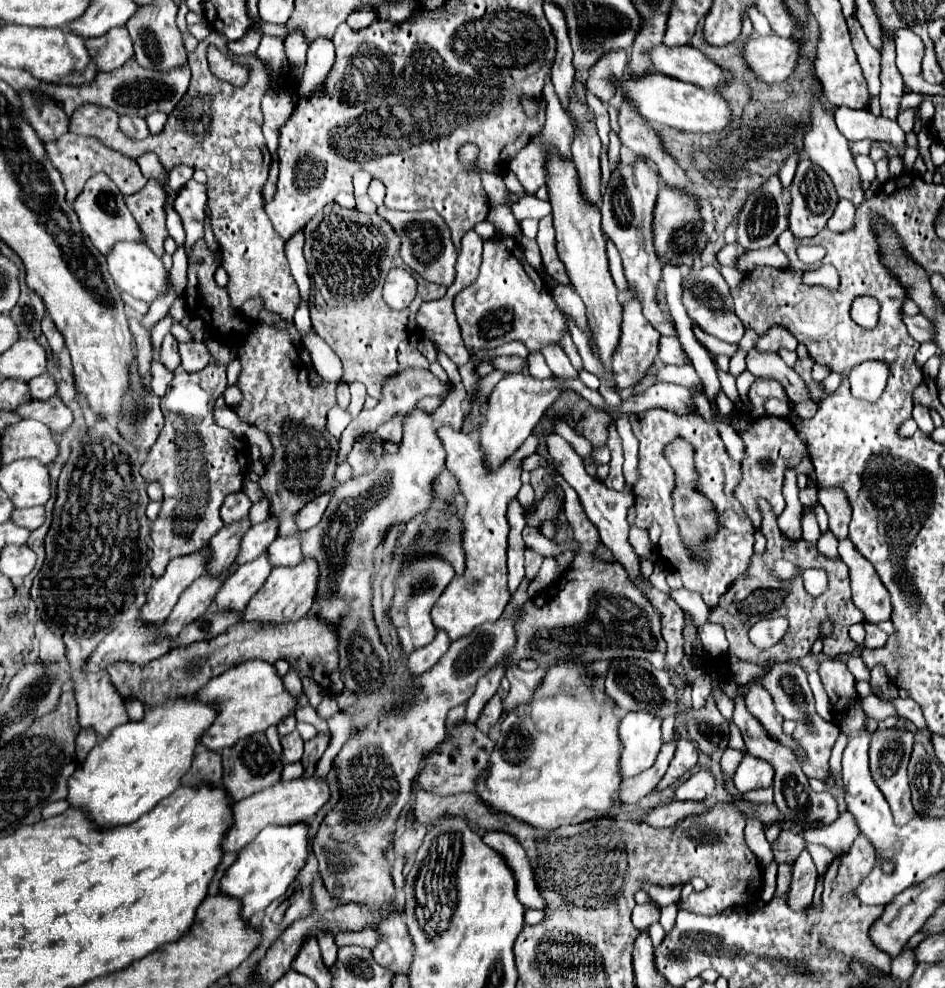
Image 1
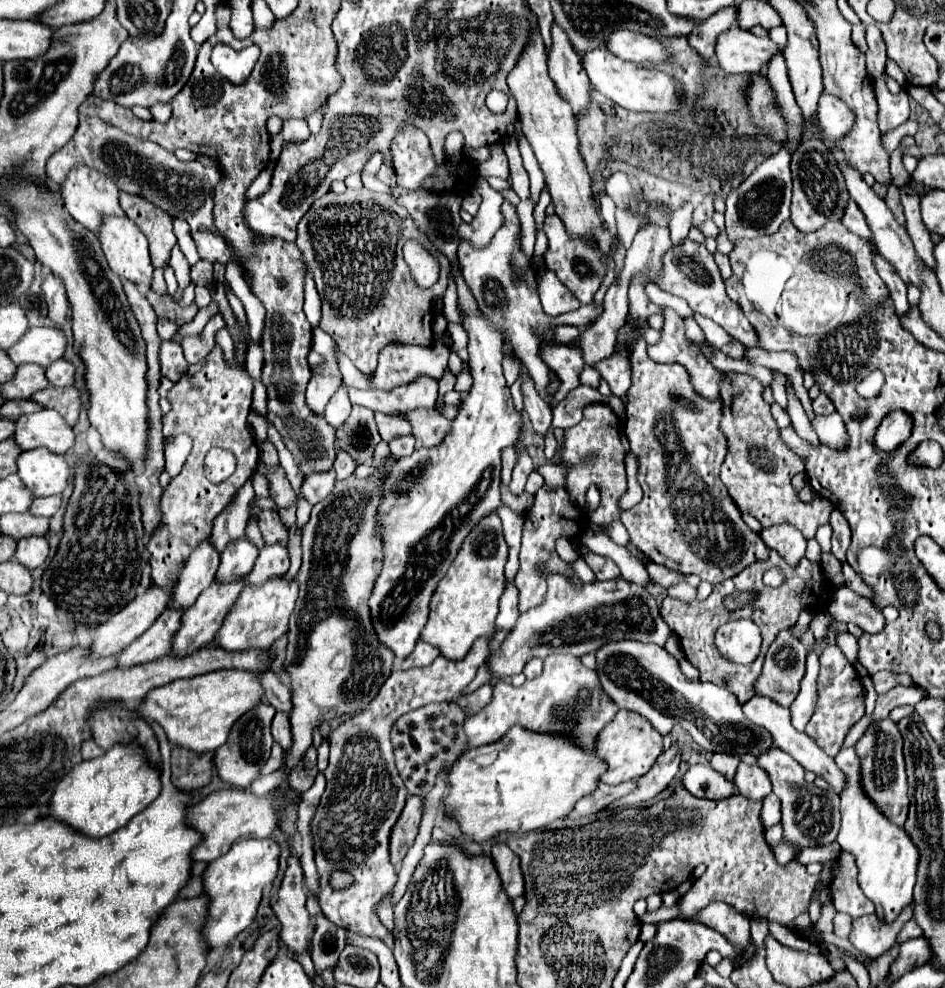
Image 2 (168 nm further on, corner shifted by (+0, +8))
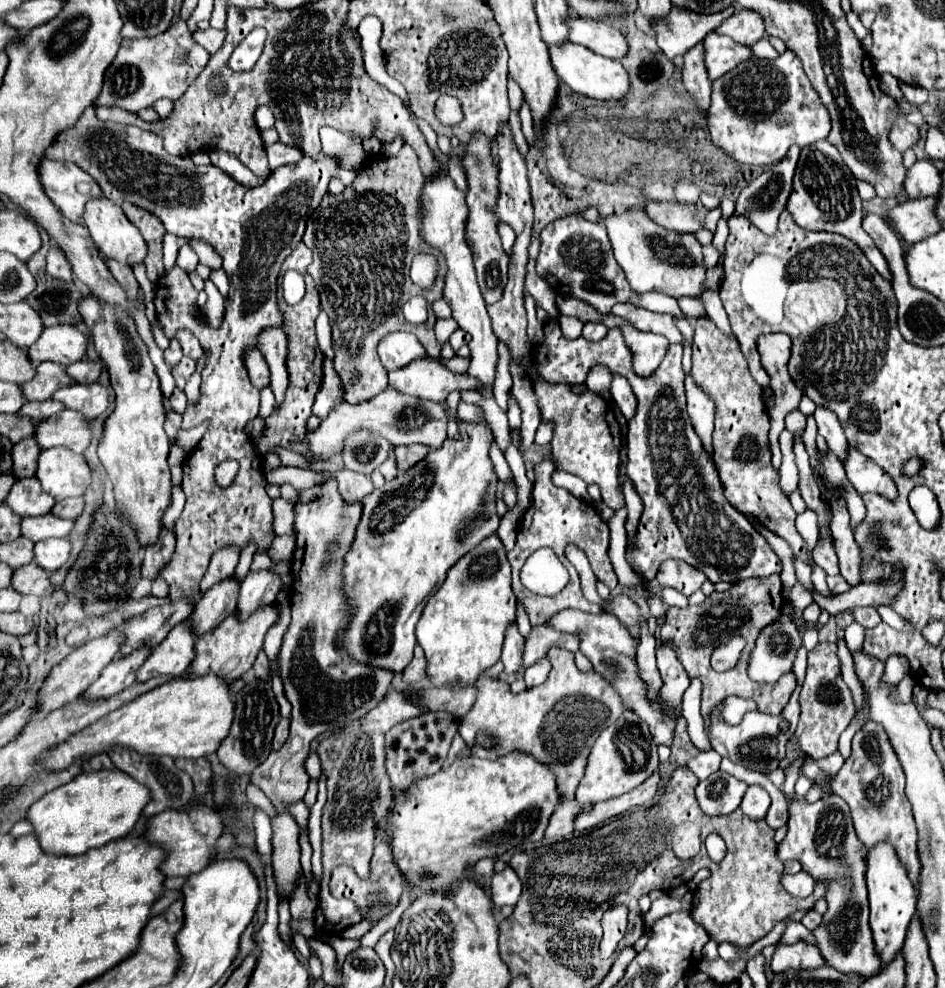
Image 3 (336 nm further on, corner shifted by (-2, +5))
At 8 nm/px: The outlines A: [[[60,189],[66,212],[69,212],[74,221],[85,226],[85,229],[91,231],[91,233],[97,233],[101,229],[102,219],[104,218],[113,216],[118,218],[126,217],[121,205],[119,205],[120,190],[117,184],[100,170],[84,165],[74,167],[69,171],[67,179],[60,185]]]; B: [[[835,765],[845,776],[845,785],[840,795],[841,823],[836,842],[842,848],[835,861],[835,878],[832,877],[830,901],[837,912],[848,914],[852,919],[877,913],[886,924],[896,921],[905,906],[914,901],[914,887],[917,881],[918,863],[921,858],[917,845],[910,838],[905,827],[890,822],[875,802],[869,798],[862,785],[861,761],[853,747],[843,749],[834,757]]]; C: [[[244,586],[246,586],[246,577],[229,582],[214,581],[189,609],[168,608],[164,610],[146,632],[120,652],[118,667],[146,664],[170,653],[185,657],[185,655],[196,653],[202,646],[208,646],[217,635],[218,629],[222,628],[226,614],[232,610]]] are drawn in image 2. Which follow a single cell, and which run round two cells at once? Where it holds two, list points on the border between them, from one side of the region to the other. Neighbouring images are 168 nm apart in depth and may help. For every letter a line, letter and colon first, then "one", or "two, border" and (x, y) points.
A: one
B: two, border (842, 850), (845, 849), (853, 857), (857, 867), (857, 883), (874, 906), (875, 912)
C: two, border (185, 609), (181, 614), (178, 630), (173, 635), (172, 652)

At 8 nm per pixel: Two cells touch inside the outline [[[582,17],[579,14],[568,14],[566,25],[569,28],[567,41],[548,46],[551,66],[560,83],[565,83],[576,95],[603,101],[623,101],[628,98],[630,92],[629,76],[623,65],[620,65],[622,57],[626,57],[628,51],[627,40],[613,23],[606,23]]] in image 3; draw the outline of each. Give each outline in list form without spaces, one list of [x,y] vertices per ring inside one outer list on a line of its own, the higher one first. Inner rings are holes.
[[[576,13],[568,14],[566,18],[566,25],[569,28],[567,41],[583,45],[591,49],[591,52],[611,60],[622,60],[628,51],[627,40],[613,26],[613,23],[609,22],[607,25],[606,21],[605,19],[599,21],[591,17],[582,17]]]
[[[564,41],[564,43],[548,46],[551,66],[560,83],[565,83],[576,95],[603,101],[623,101],[630,92],[629,76],[620,60],[611,60],[607,57],[591,52],[591,49]]]

